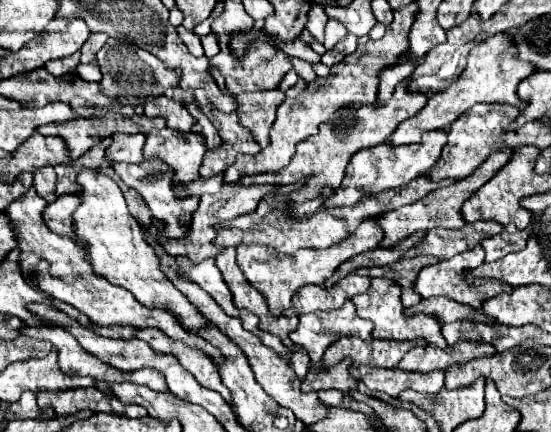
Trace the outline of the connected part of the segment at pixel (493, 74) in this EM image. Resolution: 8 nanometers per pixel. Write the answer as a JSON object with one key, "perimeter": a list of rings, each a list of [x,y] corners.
{"perimeter":[[[498,33],[486,39],[484,43],[480,43],[470,51],[468,65],[458,77],[458,81],[452,83],[452,87],[446,87],[444,91],[430,95],[426,107],[418,115],[414,115],[412,119],[396,127],[396,131],[390,135],[390,145],[398,147],[404,143],[420,143],[426,131],[438,131],[438,129],[450,127],[450,123],[454,123],[464,111],[468,111],[478,103],[504,103],[504,105],[524,109],[526,103],[516,95],[516,87],[530,73],[534,73],[532,67],[528,67],[528,63],[520,63],[514,51],[510,51],[510,39],[506,33]]]}

